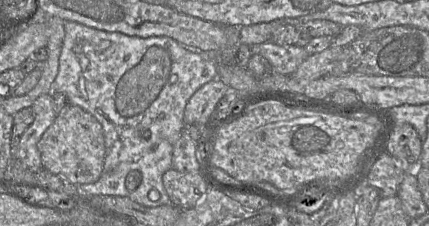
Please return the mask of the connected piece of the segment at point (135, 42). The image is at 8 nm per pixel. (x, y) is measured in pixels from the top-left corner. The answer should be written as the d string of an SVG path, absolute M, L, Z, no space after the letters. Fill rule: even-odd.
M64 21L64 30L65 36L59 58L59 70L56 79L52 83L50 93L60 92L65 94L70 104L77 105L94 116L102 126L105 142L105 159L101 177L95 183L77 185L78 191L88 195L128 197L134 202L146 207L158 207L161 205L171 204L171 200L164 188L162 178L166 171L172 169L173 148L174 144L183 134L184 112L189 99L203 85L217 78L216 55L204 55L199 51L193 51L193 49L183 46L169 37L140 38L137 36L128 36L119 32L106 32L103 30L94 29L73 21ZM146 130L151 132L151 137L148 140L142 137L142 133ZM135 170L142 174L142 181L134 191L129 191L126 188L125 179L130 171ZM152 189L156 189L159 192L159 200L151 201L149 199L148 195Z

